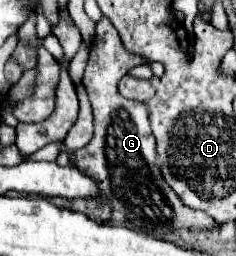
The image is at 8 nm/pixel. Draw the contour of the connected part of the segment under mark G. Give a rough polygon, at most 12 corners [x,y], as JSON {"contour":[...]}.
{"contour":[[96,24],[82,78],[94,136],[74,164],[134,228],[214,228],[160,178],[144,102],[118,80],[148,60]]}

